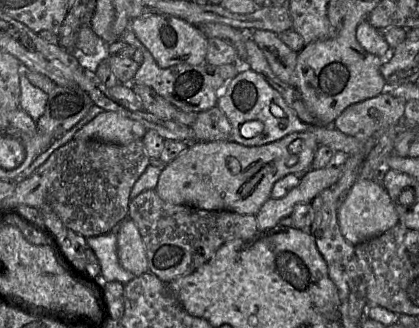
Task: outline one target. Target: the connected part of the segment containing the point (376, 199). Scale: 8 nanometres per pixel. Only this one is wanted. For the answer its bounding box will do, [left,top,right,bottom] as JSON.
[337,178,399,246]

